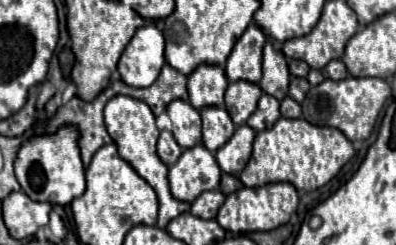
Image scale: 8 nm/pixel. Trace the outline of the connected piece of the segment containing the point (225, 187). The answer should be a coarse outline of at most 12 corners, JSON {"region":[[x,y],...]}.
{"region":[[222,174],[220,190],[224,196],[242,188],[238,176]]}

